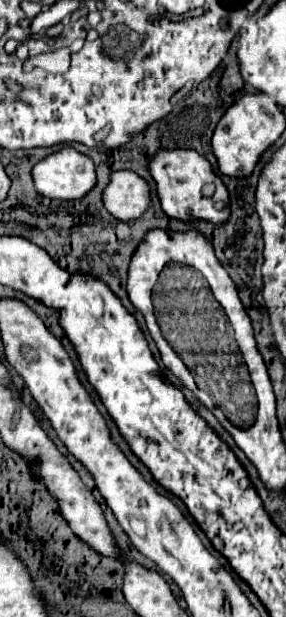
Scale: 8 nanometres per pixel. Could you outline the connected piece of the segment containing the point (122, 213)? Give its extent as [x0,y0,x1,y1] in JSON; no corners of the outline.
[102,171,150,221]

